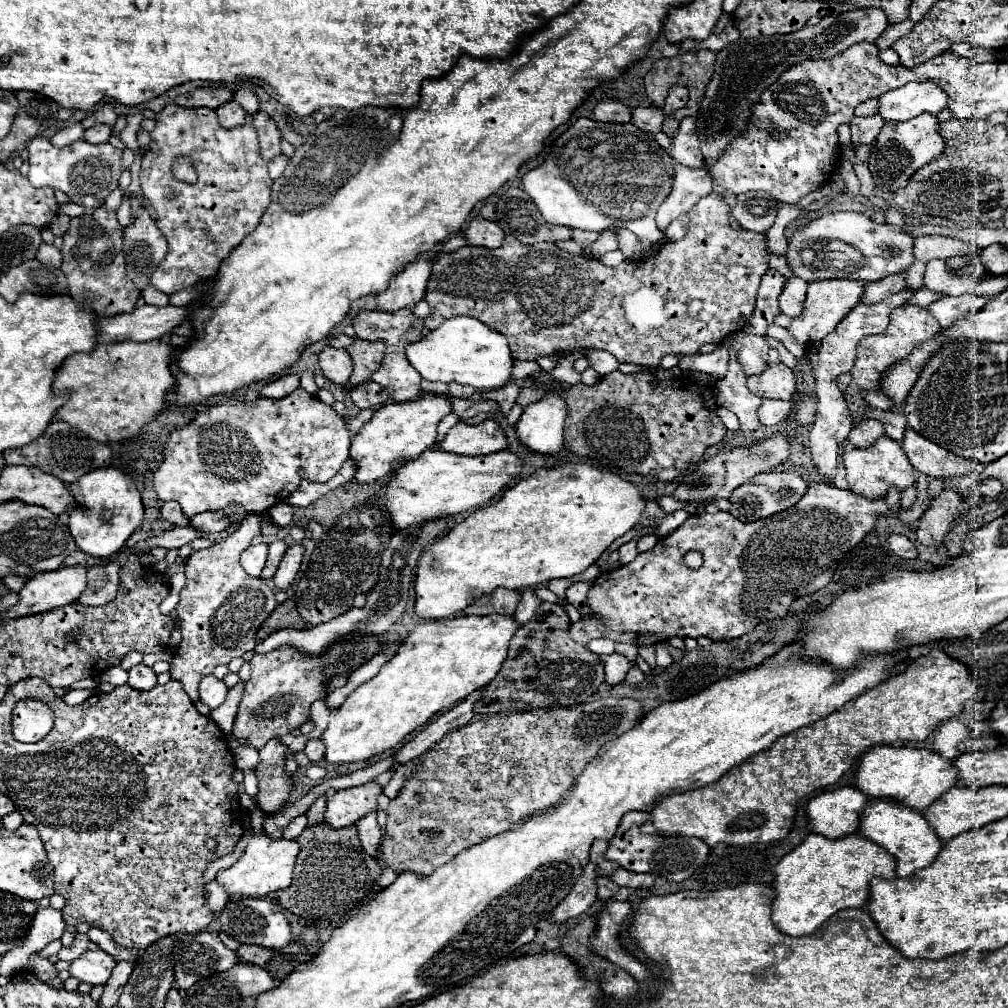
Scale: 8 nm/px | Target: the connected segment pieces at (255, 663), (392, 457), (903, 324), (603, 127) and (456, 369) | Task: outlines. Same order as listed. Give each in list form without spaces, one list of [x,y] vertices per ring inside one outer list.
[[[380,636],[356,638],[354,642],[346,640],[338,642],[338,646],[334,646],[330,652],[322,654],[322,658],[302,658],[302,654],[290,650],[290,646],[262,656],[256,654],[250,660],[252,678],[246,682],[244,698],[238,706],[232,734],[236,736],[236,740],[244,740],[248,746],[260,750],[268,740],[298,730],[310,718],[312,702],[326,696],[326,680],[332,674],[346,676],[350,670],[354,672],[354,668],[368,662],[390,642],[392,638],[386,640]]]
[[[422,394],[414,402],[392,402],[380,406],[370,422],[366,422],[360,432],[352,438],[350,458],[356,464],[354,484],[370,484],[392,472],[394,462],[406,462],[418,458],[424,450],[428,450],[436,442],[436,426],[438,422],[452,412],[448,398],[436,394]]]
[[[904,304],[900,308],[896,308],[890,314],[890,324],[882,334],[870,334],[864,336],[858,342],[858,350],[856,350],[856,360],[854,366],[850,370],[852,376],[852,384],[846,388],[846,398],[848,398],[848,408],[852,412],[854,422],[862,420],[862,410],[868,408],[868,402],[860,396],[860,390],[878,390],[878,380],[882,376],[884,370],[888,370],[888,366],[892,366],[896,360],[906,358],[906,354],[910,354],[910,350],[918,344],[924,342],[932,336],[936,336],[940,332],[940,324],[936,322],[936,318],[928,312],[928,308],[922,306],[910,306]]]
[[[578,118],[552,144],[544,162],[522,176],[522,188],[534,200],[546,222],[594,232],[604,232],[610,226],[628,228],[642,240],[644,254],[654,254],[654,250],[666,240],[654,222],[654,214],[670,192],[672,172],[674,162],[668,158],[666,150],[658,146],[652,134],[642,132],[632,124],[604,124],[590,118]]]
[[[470,316],[450,318],[426,338],[412,342],[412,346],[406,348],[406,358],[422,374],[424,380],[444,384],[468,384],[476,390],[494,390],[506,386],[512,380],[512,370],[516,362],[508,340],[498,330],[492,330],[484,322]]]

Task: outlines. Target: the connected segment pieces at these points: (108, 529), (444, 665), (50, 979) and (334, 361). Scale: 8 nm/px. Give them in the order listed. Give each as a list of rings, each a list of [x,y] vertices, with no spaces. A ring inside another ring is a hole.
[[[116,468],[94,470],[70,484],[80,508],[70,512],[70,534],[76,546],[92,558],[112,558],[126,544],[132,532],[142,524],[144,508],[134,482]]]
[[[456,616],[456,618],[434,620],[434,622],[424,622],[416,626],[406,638],[406,642],[402,644],[402,648],[398,650],[398,654],[390,662],[386,662],[372,680],[360,684],[344,700],[340,708],[334,708],[330,712],[328,728],[320,736],[320,740],[326,744],[324,760],[330,764],[350,764],[350,762],[362,762],[376,754],[382,754],[398,746],[398,742],[404,736],[424,726],[434,714],[446,708],[452,708],[454,704],[462,702],[470,692],[490,684],[506,658],[508,642],[514,636],[516,628],[518,624],[514,622],[512,616],[510,618]]]
[[[32,954],[30,960],[28,960],[28,970],[34,972],[48,986],[52,986],[56,990],[62,990],[64,988],[64,982],[58,978],[58,972],[56,972],[54,964],[50,964],[46,958],[40,958],[38,954]]]
[[[326,346],[320,354],[318,354],[318,364],[322,374],[332,380],[334,384],[342,384],[346,386],[350,372],[352,372],[352,360],[350,354],[344,348],[332,348]]]

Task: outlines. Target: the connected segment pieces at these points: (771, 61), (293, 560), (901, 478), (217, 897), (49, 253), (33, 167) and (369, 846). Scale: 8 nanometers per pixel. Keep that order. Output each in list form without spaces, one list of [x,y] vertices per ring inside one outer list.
[[[858,8],[842,14],[824,16],[816,26],[782,36],[740,38],[716,52],[714,76],[706,86],[706,94],[698,110],[698,136],[706,166],[712,166],[720,154],[746,130],[752,120],[752,108],[760,100],[762,90],[774,84],[784,70],[806,58],[830,58],[856,42],[874,42],[888,28],[882,8]]]
[[[292,544],[286,550],[286,554],[284,554],[284,558],[282,558],[280,566],[278,566],[278,572],[274,576],[274,584],[280,590],[286,590],[292,584],[292,580],[296,578],[296,572],[300,570],[302,556],[304,556],[304,546],[302,544]]]
[[[880,436],[870,448],[850,448],[844,452],[844,468],[846,468],[846,480],[850,484],[850,490],[864,494],[866,498],[878,498],[878,496],[886,496],[888,486],[896,484],[900,490],[904,490],[906,486],[910,486],[916,476],[914,476],[914,468],[910,466],[900,442],[894,442],[888,436]]]
[[[214,880],[210,884],[206,884],[204,890],[206,890],[206,906],[210,908],[210,912],[214,912],[214,914],[222,912],[228,902],[226,890],[222,890],[222,886],[218,886],[218,882],[214,882]]]
[[[42,244],[42,246],[38,248],[36,258],[38,258],[42,264],[46,264],[46,266],[56,266],[56,268],[60,268],[60,264],[62,264],[62,254],[60,254],[60,250],[58,250],[54,244]]]
[[[36,136],[28,142],[28,180],[32,186],[42,188],[48,186],[52,190],[62,190],[74,204],[96,208],[106,196],[118,188],[118,180],[122,174],[122,150],[112,144],[90,144],[86,140],[76,140],[64,148],[56,148],[48,138]]]
[[[370,812],[364,818],[360,818],[356,822],[356,828],[358,828],[358,836],[360,836],[360,842],[362,842],[362,848],[370,856],[376,856],[378,848],[380,848],[380,840],[382,840],[382,828],[378,826],[376,812]]]

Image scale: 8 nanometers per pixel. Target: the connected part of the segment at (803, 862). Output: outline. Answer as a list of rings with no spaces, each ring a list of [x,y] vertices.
[[[808,834],[808,838],[794,848],[790,854],[786,854],[774,868],[774,888],[776,888],[776,900],[772,904],[772,920],[774,924],[790,936],[808,936],[814,934],[830,916],[834,916],[838,910],[844,908],[864,908],[870,900],[870,880],[874,876],[880,878],[896,878],[896,858],[888,854],[882,846],[876,846],[874,842],[866,840],[862,834],[848,834],[836,840],[830,840],[822,834]]]

